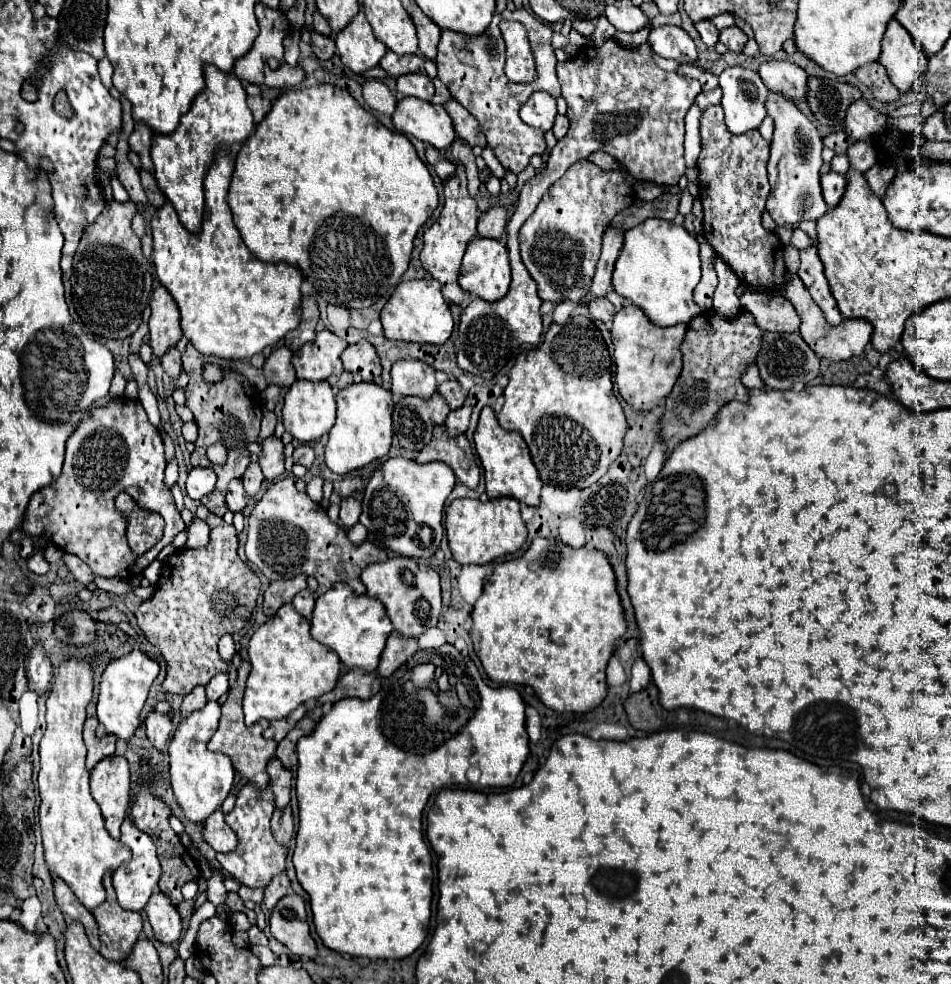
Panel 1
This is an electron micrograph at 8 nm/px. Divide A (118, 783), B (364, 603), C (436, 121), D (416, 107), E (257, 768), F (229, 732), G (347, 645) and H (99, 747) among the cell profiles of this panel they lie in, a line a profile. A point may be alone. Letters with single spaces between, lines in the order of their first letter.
A
B G
C D
E F
H

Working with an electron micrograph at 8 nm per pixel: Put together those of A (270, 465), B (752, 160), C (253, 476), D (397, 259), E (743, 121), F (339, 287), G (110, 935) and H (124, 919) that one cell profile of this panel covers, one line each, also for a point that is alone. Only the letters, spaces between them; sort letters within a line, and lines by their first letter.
A
B
C
D F
E
G H

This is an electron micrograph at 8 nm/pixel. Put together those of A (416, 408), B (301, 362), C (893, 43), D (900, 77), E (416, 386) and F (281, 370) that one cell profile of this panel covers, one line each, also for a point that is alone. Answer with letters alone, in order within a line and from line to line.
A
B
C D
E
F

